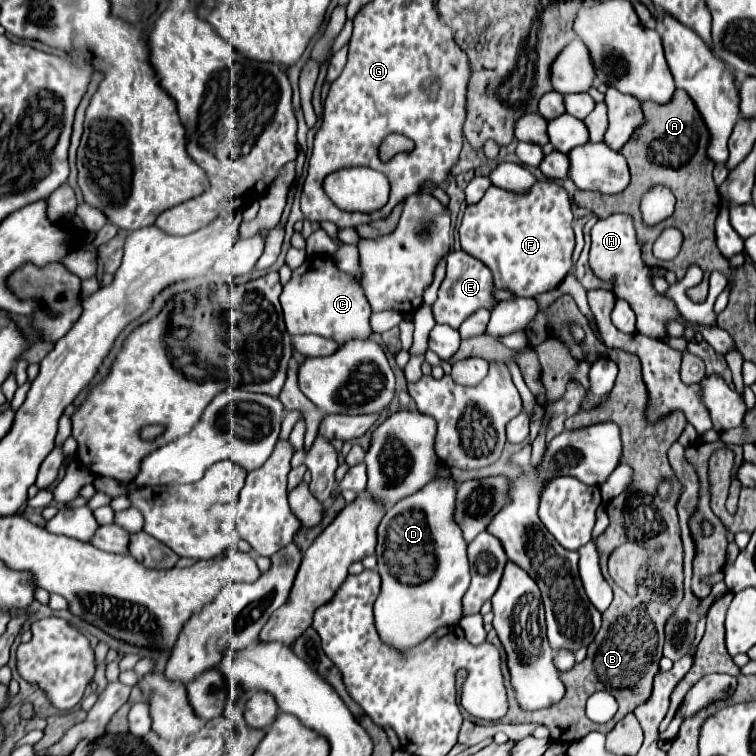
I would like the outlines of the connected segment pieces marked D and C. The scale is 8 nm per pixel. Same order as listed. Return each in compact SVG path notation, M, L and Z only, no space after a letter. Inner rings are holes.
M453 476L435 478L419 492L391 506L377 528L377 572L381 574L381 594L375 602L375 628L379 638L397 652L407 652L425 642L437 628L455 626L463 618L463 596L471 584L467 542L455 522L457 482Z
M315 256L307 258L297 270L293 270L291 280L283 286L281 306L285 316L285 326L291 336L297 334L315 334L323 338L333 338L343 344L345 338L369 338L369 302L363 294L363 288L353 282L353 278L333 264L331 258Z

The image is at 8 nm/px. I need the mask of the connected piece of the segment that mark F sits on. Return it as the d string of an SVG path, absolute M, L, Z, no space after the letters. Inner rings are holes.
M537 181L533 188L533 194L527 196L515 196L503 188L491 186L485 196L477 204L469 204L463 214L463 222L459 228L461 248L479 258L489 266L495 278L495 288L507 288L513 290L517 296L537 296L541 292L553 290L559 286L559 282L567 276L571 270L571 252L575 248L575 236L573 236L573 212L571 212L571 196L563 186L553 181ZM539 186L547 186L547 190L539 190Z

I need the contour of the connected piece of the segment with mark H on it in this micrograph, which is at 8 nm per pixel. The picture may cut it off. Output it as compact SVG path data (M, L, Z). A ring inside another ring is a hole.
M613 214L609 218L603 218L603 220L595 222L595 226L591 228L589 264L591 264L591 270L595 272L597 278L601 278L605 282L609 282L609 280L613 282L613 294L617 298L623 298L631 304L631 308L637 316L637 332L639 334L657 338L657 340L665 340L667 338L667 324L675 320L675 322L683 324L685 328L693 328L695 332L703 334L705 342L711 344L711 348L715 348L721 354L725 354L729 348L735 346L731 336L725 330L721 330L719 326L691 326L691 322L681 318L679 310L675 310L675 302L671 302L671 298L659 294L653 288L649 266L641 258L641 244L639 244L639 238L637 238L631 216ZM611 266L615 266L615 268L611 268Z

